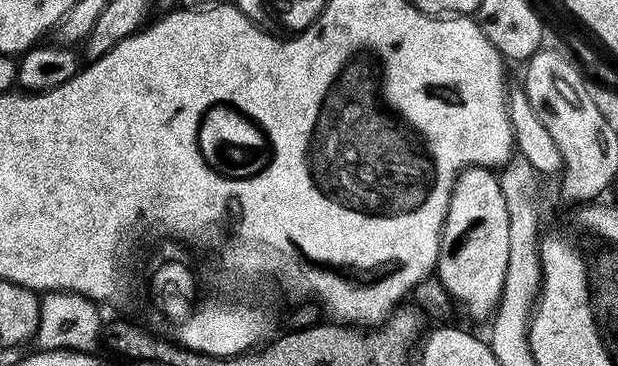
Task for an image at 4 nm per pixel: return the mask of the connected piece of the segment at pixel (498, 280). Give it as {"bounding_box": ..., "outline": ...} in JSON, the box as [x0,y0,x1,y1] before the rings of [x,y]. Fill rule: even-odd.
{"bounding_box":[434,166,510,318],"outline":[[[469,166],[461,170],[444,217],[444,231],[440,233],[440,255],[434,271],[449,299],[455,305],[457,302],[472,318],[488,318],[495,310],[497,313],[504,297],[504,284],[510,277],[510,215],[506,196],[500,187],[500,178],[492,174],[495,173],[491,169],[482,166]]]}

